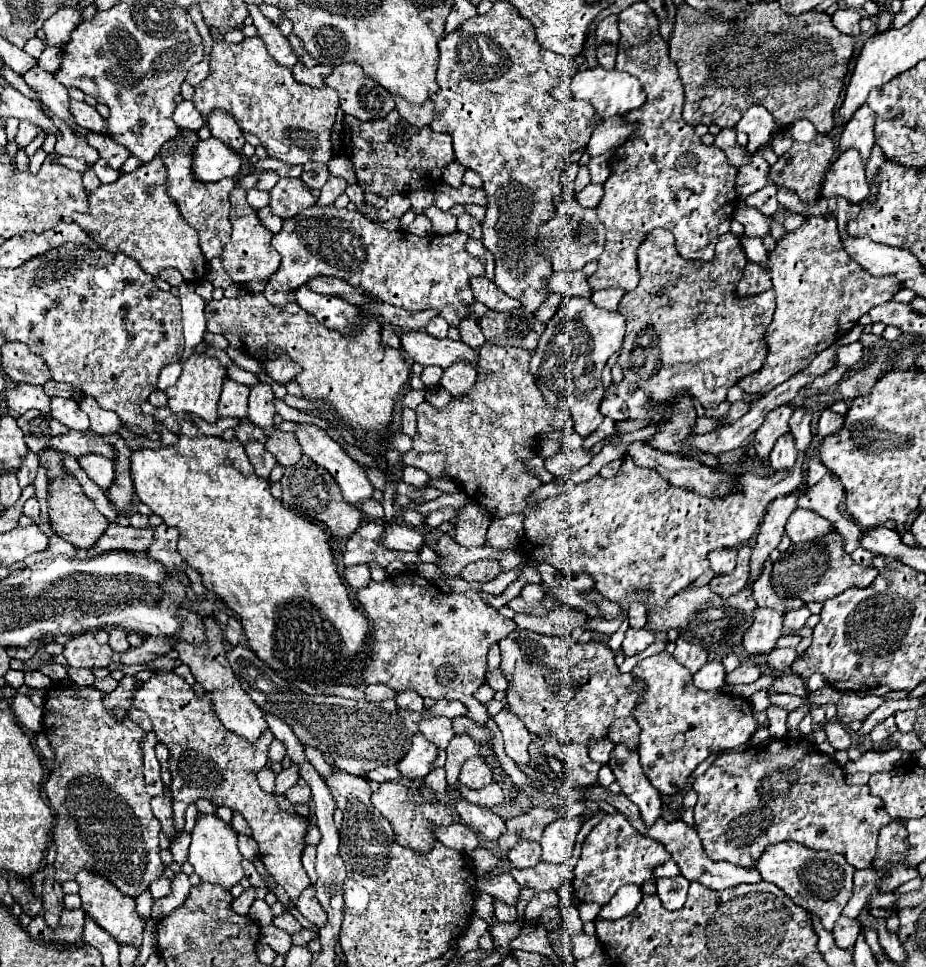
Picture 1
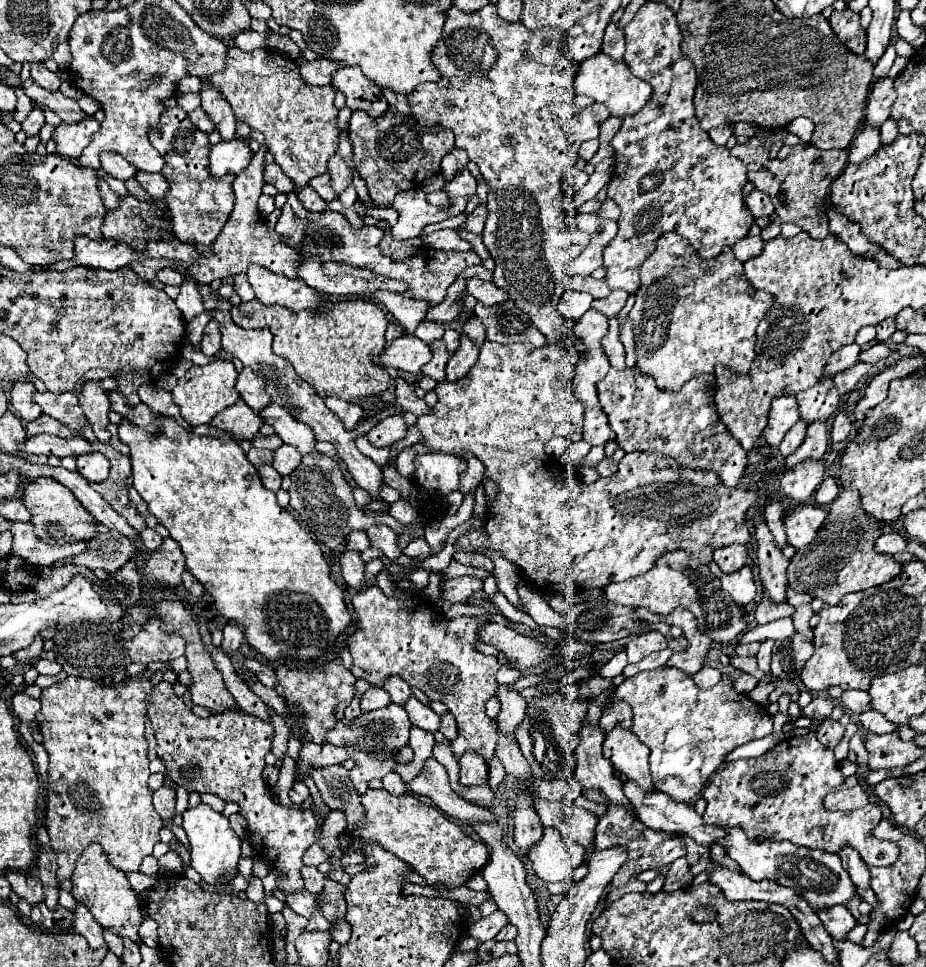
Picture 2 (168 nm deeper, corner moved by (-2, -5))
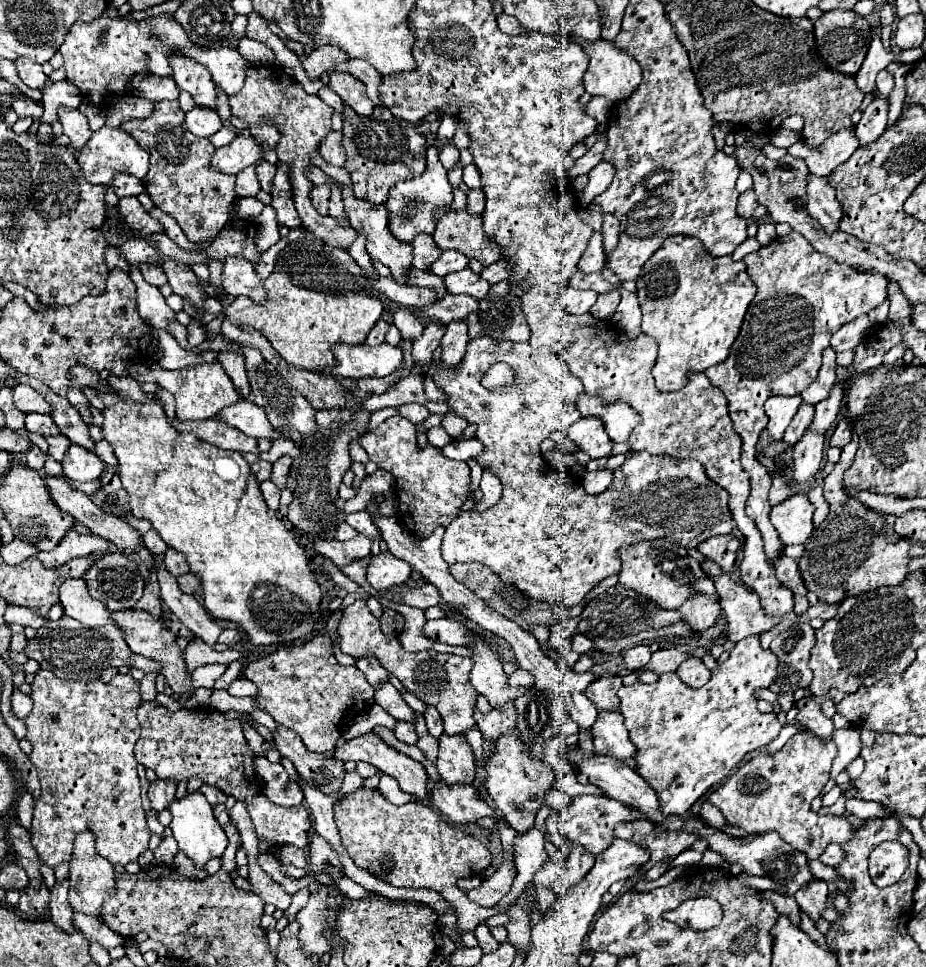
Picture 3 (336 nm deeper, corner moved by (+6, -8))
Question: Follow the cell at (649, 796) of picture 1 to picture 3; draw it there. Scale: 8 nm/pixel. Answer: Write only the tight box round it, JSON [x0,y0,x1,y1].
[593,712,637,770]

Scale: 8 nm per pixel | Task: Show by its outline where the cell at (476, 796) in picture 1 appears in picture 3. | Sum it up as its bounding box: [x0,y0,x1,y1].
[417,734,439,762]

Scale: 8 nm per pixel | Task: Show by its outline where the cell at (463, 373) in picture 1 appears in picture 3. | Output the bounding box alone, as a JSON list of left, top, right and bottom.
[441,320,467,368]

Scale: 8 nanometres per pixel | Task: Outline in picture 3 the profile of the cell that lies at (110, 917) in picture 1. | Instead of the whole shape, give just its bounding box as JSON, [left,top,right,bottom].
[69,832,115,918]

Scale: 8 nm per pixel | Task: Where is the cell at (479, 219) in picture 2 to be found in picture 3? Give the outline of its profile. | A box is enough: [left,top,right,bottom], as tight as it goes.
[467,190,485,216]

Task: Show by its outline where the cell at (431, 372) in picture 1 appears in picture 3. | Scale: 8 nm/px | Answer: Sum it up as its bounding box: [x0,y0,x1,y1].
[413,324,445,366]

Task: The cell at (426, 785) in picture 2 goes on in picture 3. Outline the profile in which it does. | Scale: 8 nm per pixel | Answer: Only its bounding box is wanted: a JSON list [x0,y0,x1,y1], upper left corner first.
[333,732,431,804]

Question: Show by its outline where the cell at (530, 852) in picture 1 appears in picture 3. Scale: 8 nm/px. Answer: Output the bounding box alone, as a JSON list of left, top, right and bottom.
[485,732,555,834]

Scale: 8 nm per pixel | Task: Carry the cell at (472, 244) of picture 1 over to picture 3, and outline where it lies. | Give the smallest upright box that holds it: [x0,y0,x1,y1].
[433,210,497,266]

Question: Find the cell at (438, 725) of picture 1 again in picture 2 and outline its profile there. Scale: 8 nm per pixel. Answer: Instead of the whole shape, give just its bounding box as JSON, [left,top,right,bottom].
[403,697,439,733]

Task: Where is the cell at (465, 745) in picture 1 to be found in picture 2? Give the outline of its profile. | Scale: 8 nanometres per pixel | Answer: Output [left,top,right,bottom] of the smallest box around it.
[347,587,501,762]

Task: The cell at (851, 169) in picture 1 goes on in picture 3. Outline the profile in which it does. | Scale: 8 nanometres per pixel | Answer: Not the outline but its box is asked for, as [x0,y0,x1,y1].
[855,100,889,148]

